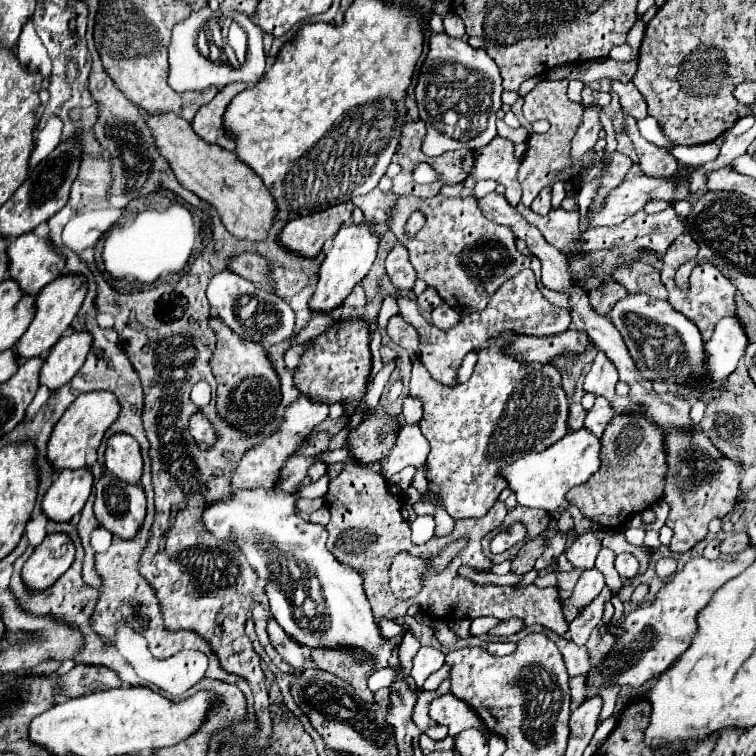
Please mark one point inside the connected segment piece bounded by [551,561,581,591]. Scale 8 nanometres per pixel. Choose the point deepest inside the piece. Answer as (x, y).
(566, 581)

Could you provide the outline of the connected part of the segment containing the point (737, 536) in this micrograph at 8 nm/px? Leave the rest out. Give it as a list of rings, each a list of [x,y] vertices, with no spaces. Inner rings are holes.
[[[739,531],[739,533],[733,533],[733,535],[727,535],[723,541],[721,541],[721,553],[731,553],[731,555],[737,555],[741,553],[745,547],[749,547],[749,535],[745,531]]]

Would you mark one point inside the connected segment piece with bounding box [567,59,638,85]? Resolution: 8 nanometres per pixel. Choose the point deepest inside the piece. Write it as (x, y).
(611, 69)

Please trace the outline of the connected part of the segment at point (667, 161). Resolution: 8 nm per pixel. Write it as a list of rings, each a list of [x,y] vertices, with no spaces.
[[[623,113],[625,115],[625,129],[627,135],[631,137],[637,157],[639,157],[639,167],[643,169],[645,175],[651,177],[671,177],[677,173],[677,159],[665,149],[665,147],[657,147],[655,143],[647,141],[641,137],[639,129],[637,129],[637,119]]]

